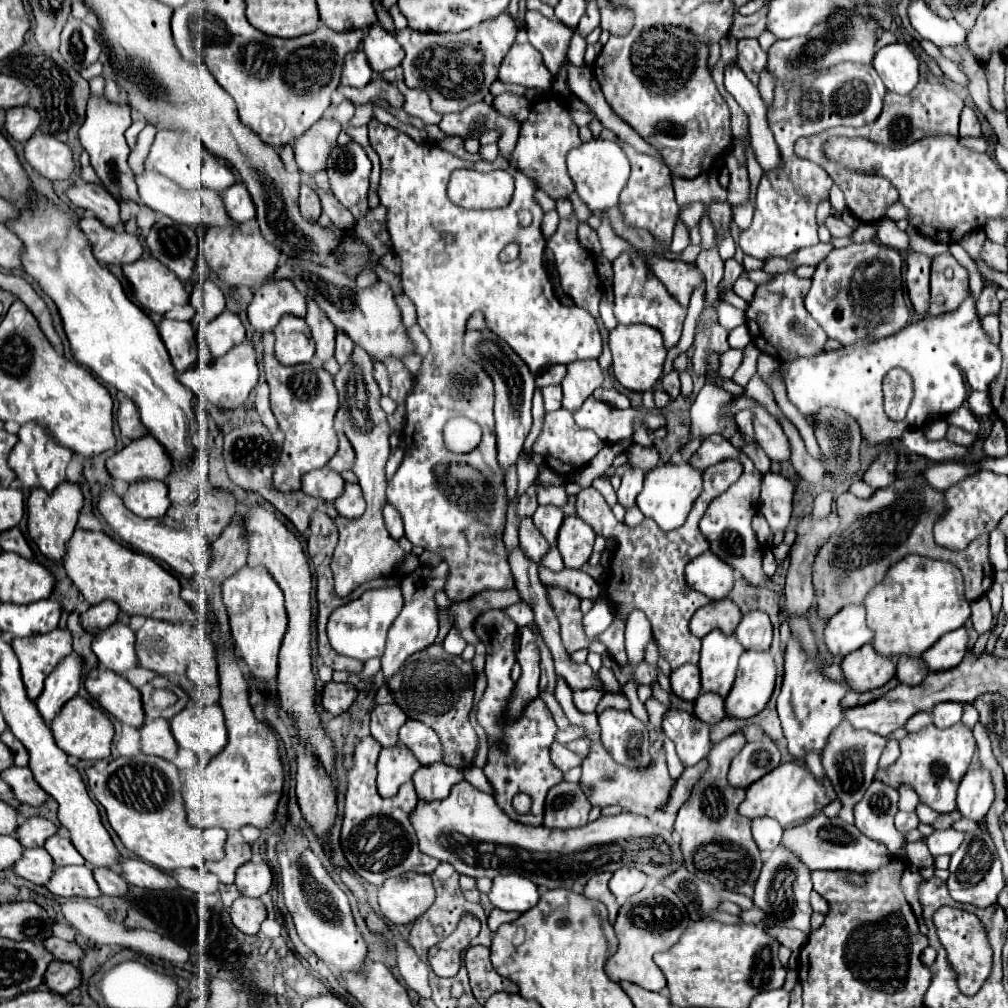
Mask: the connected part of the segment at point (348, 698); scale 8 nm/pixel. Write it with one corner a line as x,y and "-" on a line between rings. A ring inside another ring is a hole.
327,682
323,688
323,708
331,714
343,714
357,700
357,688
347,682

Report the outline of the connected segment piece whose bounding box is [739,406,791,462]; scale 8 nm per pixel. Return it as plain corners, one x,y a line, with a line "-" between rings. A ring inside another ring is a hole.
763,408
753,410
754,436
739,439
744,443
754,443
763,448
763,452
773,460
773,462
783,462
789,460
791,456
791,446
781,430
779,422

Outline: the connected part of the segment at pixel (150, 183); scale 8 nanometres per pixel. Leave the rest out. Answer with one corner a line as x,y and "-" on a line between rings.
143,172
137,178
137,186
139,186
139,194
141,200
155,212
169,216
171,220
179,222
179,224
187,224
187,226
225,226
227,222
233,222
231,216
227,214
221,194
215,190
205,190
205,188
197,188
197,190
185,190
181,186
177,186
175,182
171,182
169,178
157,174
157,172

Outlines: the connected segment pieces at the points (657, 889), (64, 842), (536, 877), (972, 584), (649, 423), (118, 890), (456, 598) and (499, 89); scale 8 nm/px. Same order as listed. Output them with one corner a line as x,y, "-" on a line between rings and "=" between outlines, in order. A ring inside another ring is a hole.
661,882
655,886
645,886
639,894
633,894
627,898
627,902
619,908
617,920
615,920
615,934
619,938
619,950
607,960
605,972
615,982
633,982
641,988
647,988
651,992
659,992
665,988
665,976
655,966
653,954
659,950
669,950
679,936
685,932
689,924
687,910
683,902
=
55,834
55,836
51,836
51,838
45,842
45,848
47,848
47,852
53,856
55,866
85,864
83,856
75,850
75,846
71,844
71,840
69,840
69,838
63,838
63,836
=
465,780
457,782
451,788
451,794
443,800
423,802
419,798
415,810
411,812
411,824
415,826
419,850
423,850
423,854
433,856
441,862
449,862
459,874
465,874
471,878
481,878
481,876
495,878
499,874
519,874
519,876
529,878
537,886
571,888
571,884
575,882
585,884
587,878
597,872
615,872
621,866
635,866
655,878
667,878
669,874
673,874
677,868
683,866
681,846
673,838
673,834
665,828
651,824
645,816
621,812
617,816
607,816
607,818
601,816
595,822
589,822
583,828
573,828
573,830
549,830
545,826
537,826
537,828
523,826
507,818
507,814
495,804
495,800
489,794
473,788
=
921,476
897,478
893,486
879,488
869,500
861,500
851,492
843,492
837,498
837,514
841,518
839,530
825,538
811,566
817,616
821,620
829,620
843,606
861,604
867,592
883,580
889,566
907,554
921,554
955,564
963,574
965,598
973,602
985,596
995,576
995,570
987,560
987,536
973,540
961,552
937,546
933,540
933,524
943,510
943,494
933,490
=
593,396
585,400
579,412
573,414
575,424
579,428
593,430
603,442
619,442
623,438
633,438
633,422
641,420
649,430
657,430
665,426
665,418
657,412
641,412
641,410
619,410
613,408
609,412
609,404
595,400
=
91,866
91,870
93,870
93,876
95,876
103,894
107,894
107,896
125,896
129,892
127,880
121,874
117,874
115,870
95,868
95,866
=
373,120
373,122
371,122
371,124
369,124
369,144
371,144
371,148
373,148
373,150
375,150
375,152
377,152
377,154
379,154
379,158
381,158
381,184
379,184
379,194
381,194
381,204
383,204
383,206
387,206
387,208
389,208
389,224
387,224
387,226
389,226
389,234
391,234
391,240
393,240
393,252
395,252
395,254
397,254
397,256
399,256
399,260
401,260
401,286
403,286
403,292
405,292
405,294
407,294
407,296
409,296
409,298
411,298
411,300
413,300
413,302
415,302
415,306
417,306
417,324
419,324
419,326
421,326
421,328
423,328
423,330
425,330
425,334
427,334
427,338
429,338
429,342
431,342
431,350
429,350
429,354
427,354
427,356
425,356
425,358
423,358
423,366
421,366
421,370
419,370
419,372
417,372
417,374
415,374
415,386
413,386
413,390
411,390
411,394
409,394
409,396
407,396
407,422
405,422
405,428
403,428
403,434
401,434
401,438
405,438
405,440
409,440
409,442
407,442
407,444
405,444
405,456
403,456
403,462
401,462
401,466
399,466
399,468
397,468
397,472
395,472
395,476
393,476
393,478
391,478
391,482
389,482
389,484
387,484
387,500
389,500
389,502
393,502
393,504
395,504
395,508
397,508
397,510
399,510
399,512
401,512
401,516
403,516
403,522
405,522
405,536
407,536
407,538
409,538
409,540
411,540
411,542
413,542
413,544
419,544
419,546
423,546
423,548
425,548
425,550
431,550
431,552
437,552
437,554
439,554
439,556
441,556
441,558
443,558
443,560
445,560
445,562
447,562
447,564
449,564
449,572
447,572
447,582
445,582
445,594
447,594
447,596
449,596
449,600
451,600
451,602
463,602
463,600
469,600
469,598
471,598
471,596
475,596
475,594
479,594
479,592
483,592
483,590
509,590
509,588
513,588
513,586
515,586
515,584
513,584
513,574
511,574
511,570
509,570
509,562
507,562
507,550
505,550
505,544
503,544
503,534
505,534
505,512
507,512
507,488
505,488
505,474
503,474
503,470
499,470
499,462
497,462
497,450
495,450
495,420
493,420
493,382
491,382
491,378
489,378
489,376
487,376
487,372
483,372
483,368
481,368
481,366
477,366
477,364
475,364
475,362
471,362
471,360
469,360
469,358
463,358
463,328
465,328
465,322
467,322
467,318
469,318
469,316
471,316
471,314
473,314
473,312
475,312
475,310
481,310
481,314
483,314
483,316
485,316
485,320
487,320
487,328
489,328
489,330
491,330
491,332
495,332
495,334
497,334
497,336
501,336
501,338
509,338
509,346
511,346
511,348
513,348
513,350
515,350
515,352
517,352
517,354
519,354
519,356
521,356
521,358
523,358
523,362
525,362
525,364
527,364
527,366
529,366
529,370
531,370
531,372
539,372
539,370
541,370
541,368
545,368
545,366
551,366
551,364
569,364
569,362
575,362
575,360
583,360
583,358
599,358
599,354
601,354
601,336
599,336
599,328
597,328
597,322
595,322
595,318
593,318
593,316
591,316
591,314
589,314
589,312
587,312
587,310
583,310
583,308
579,308
579,306
575,306
575,308
565,308
565,306
563,306
563,304
561,304
561,302
559,302
559,300
557,300
557,296
555,296
555,292
553,292
553,286
551,286
551,280
549,280
549,274
547,274
547,270
545,270
545,266
543,266
543,250
545,250
545,238
543,238
543,234
541,234
541,220
543,220
543,210
541,210
541,206
539,206
539,204
537,204
537,202
535,202
535,192
537,192
537,186
535,186
535,182
533,182
533,180
531,180
531,178
529,178
529,176
525,176
525,174
523,174
523,172
521,172
521,170
517,170
517,168
515,168
515,166
513,166
513,164
511,164
511,162
509,162
509,168
507,168
507,170
509,170
509,172
511,172
511,176
513,176
513,178
515,178
515,194
513,194
513,202
511,202
511,204
509,204
509,206
505,206
505,208
499,208
499,210
467,210
467,208
461,208
461,206
455,206
455,204
453,204
453,202
451,202
451,200
449,200
449,198
447,198
447,182
449,182
449,176
451,176
451,172
453,172
453,170
455,170
455,168
471,168
471,166
473,166
473,164
471,164
471,162
467,162
467,160
461,160
461,158
457,158
457,156
453,156
453,154
449,154
449,152
445,152
445,150
443,150
443,148
439,148
439,146
437,146
437,144
435,144
435,142
425,142
425,144
417,144
417,142
415,142
415,140
413,140
413,138
409,138
409,136
407,136
407,134
403,134
403,132
401,132
401,130
397,130
397,128
393,128
393,126
387,126
387,124
381,124
381,122
377,122
377,120
-
519,208
529,208
529,210
531,210
531,214
533,214
533,224
531,224
531,226
529,226
529,228
521,228
521,226
519,226
519,224
517,224
517,210
519,210
-
507,244
517,244
517,246
519,246
519,256
517,256
517,258
515,258
515,259
513,259
513,260
510,260
510,261
513,261
513,262
510,262
510,261
509,261
509,260
506,260
506,259
505,259
505,260
504,260
504,259
502,259
502,258
500,258
500,254
499,254
499,252
501,252
501,253
502,253
502,251
503,251
503,250
504,250
504,249
503,249
503,248
505,248
505,246
507,246
-
453,416
467,416
467,418
471,418
471,420
473,420
473,422
477,422
477,424
479,424
479,426
481,426
481,430
483,430
483,440
481,440
481,442
479,442
479,446
477,446
477,448
475,448
475,450
473,450
473,452
467,452
467,454
455,454
455,452
449,452
449,450
447,450
447,448
445,448
445,444
443,444
443,426
445,426
445,422
447,422
447,420
449,420
449,418
453,418
=
495,80
495,82
491,84
491,92
493,92
495,96
499,96
499,94
503,94
503,92
525,94
525,88
521,88
521,86
507,86
507,82
499,82
499,80

